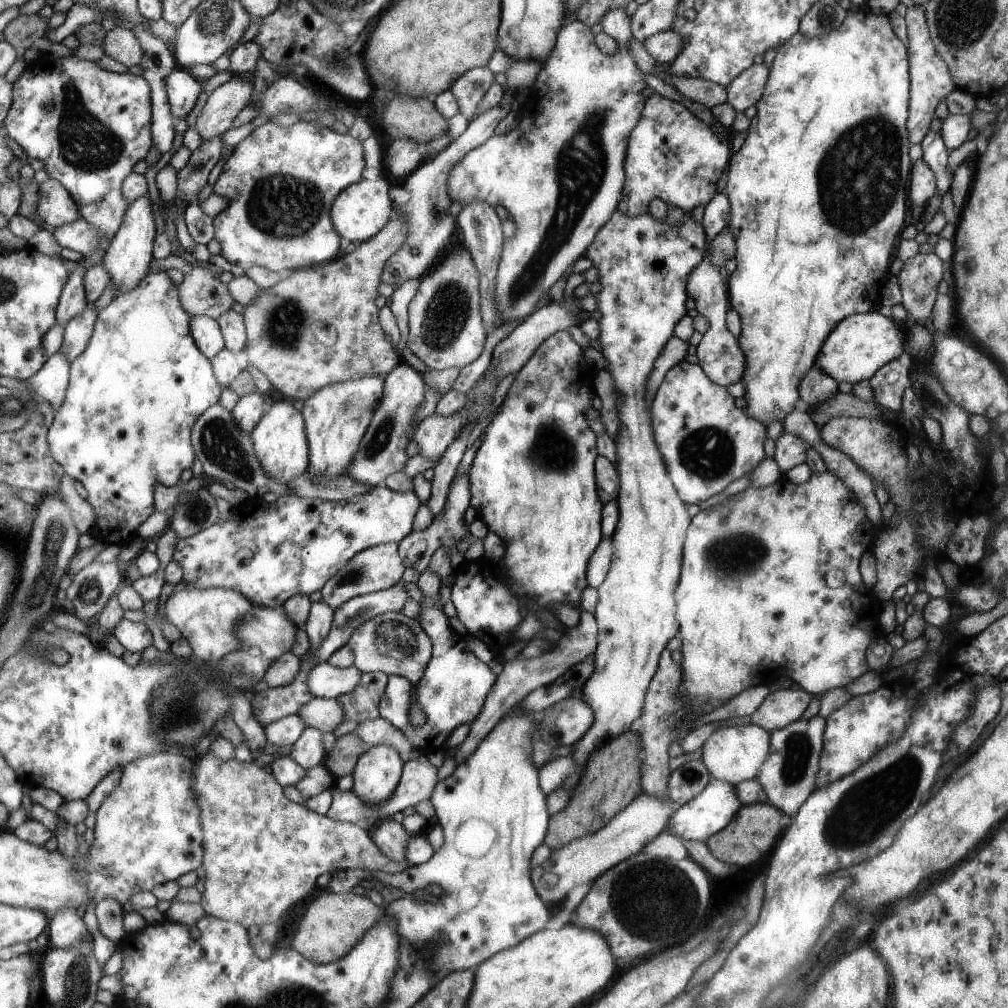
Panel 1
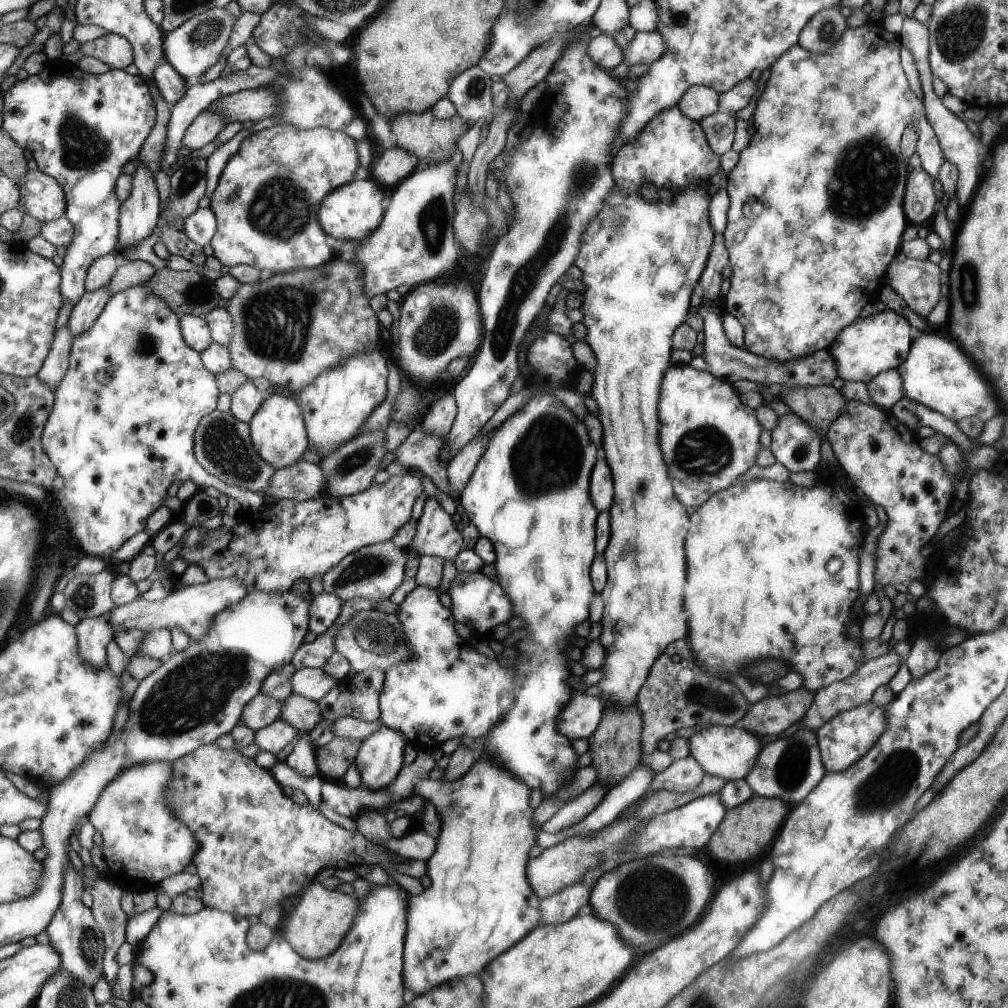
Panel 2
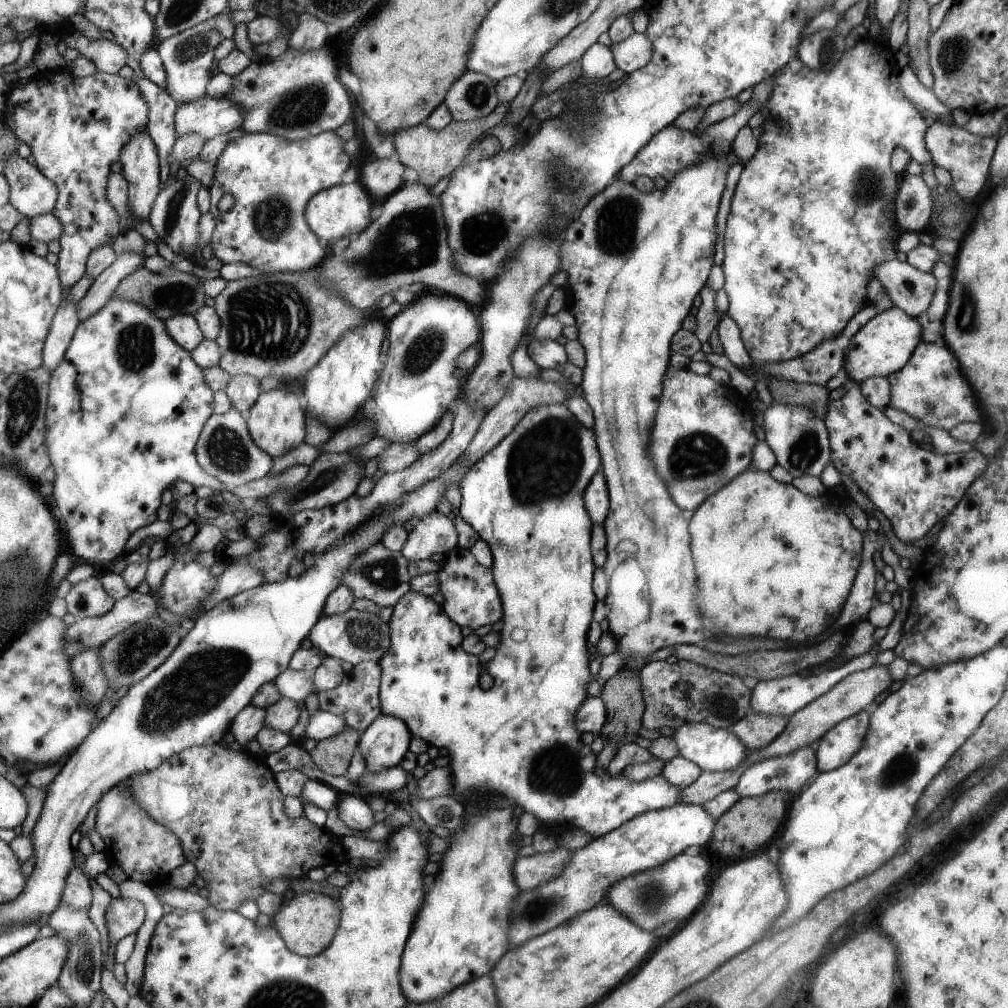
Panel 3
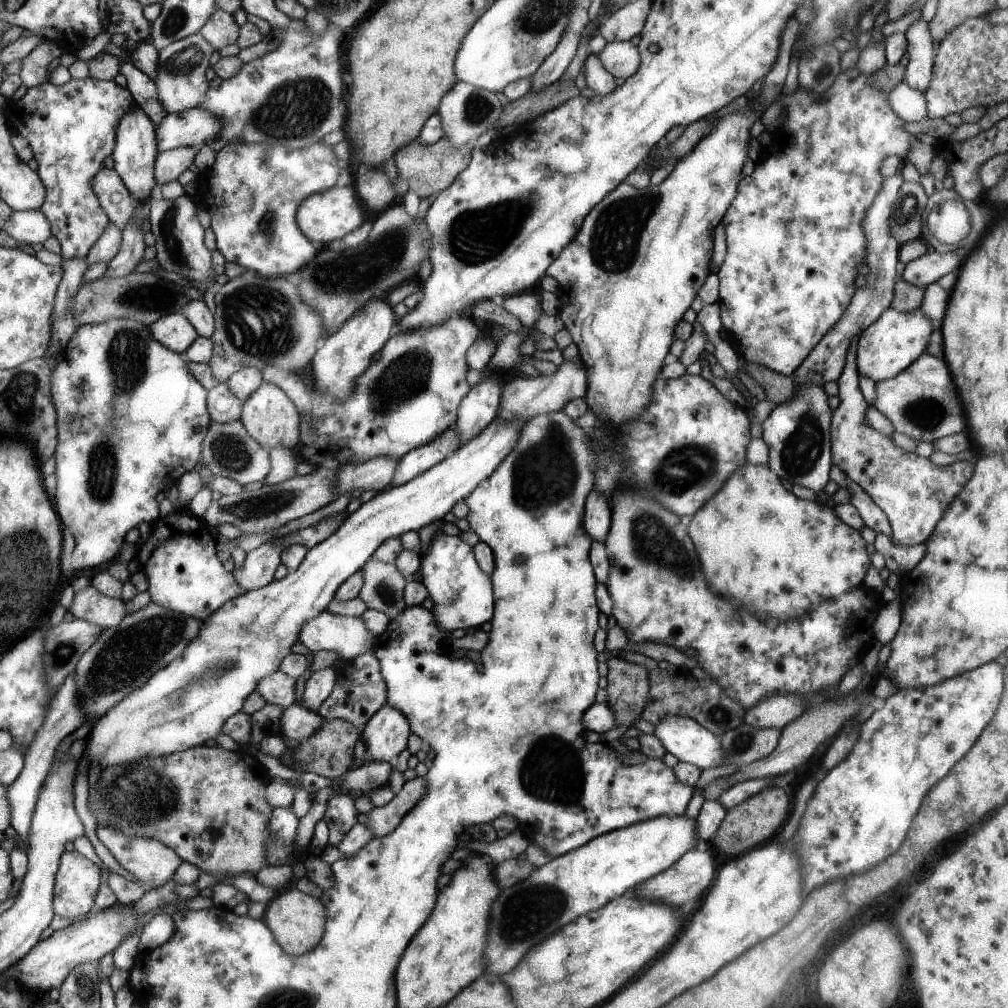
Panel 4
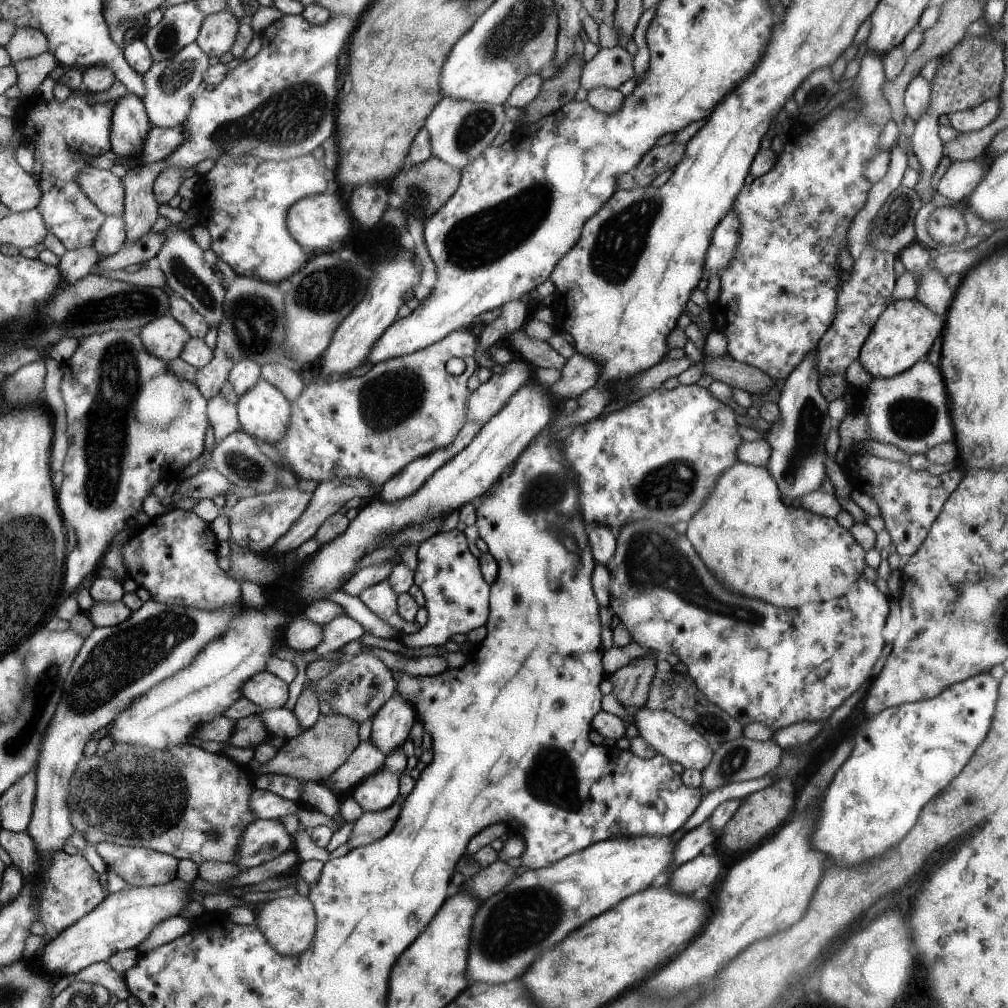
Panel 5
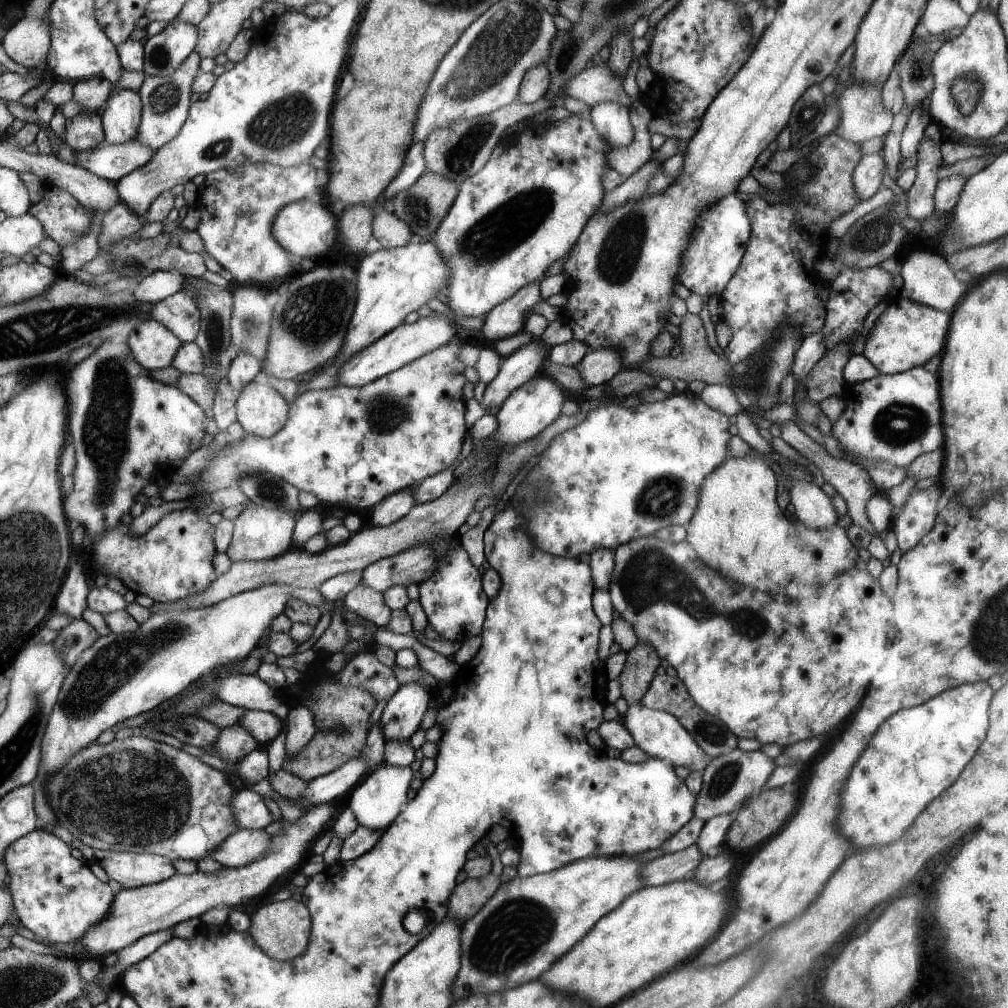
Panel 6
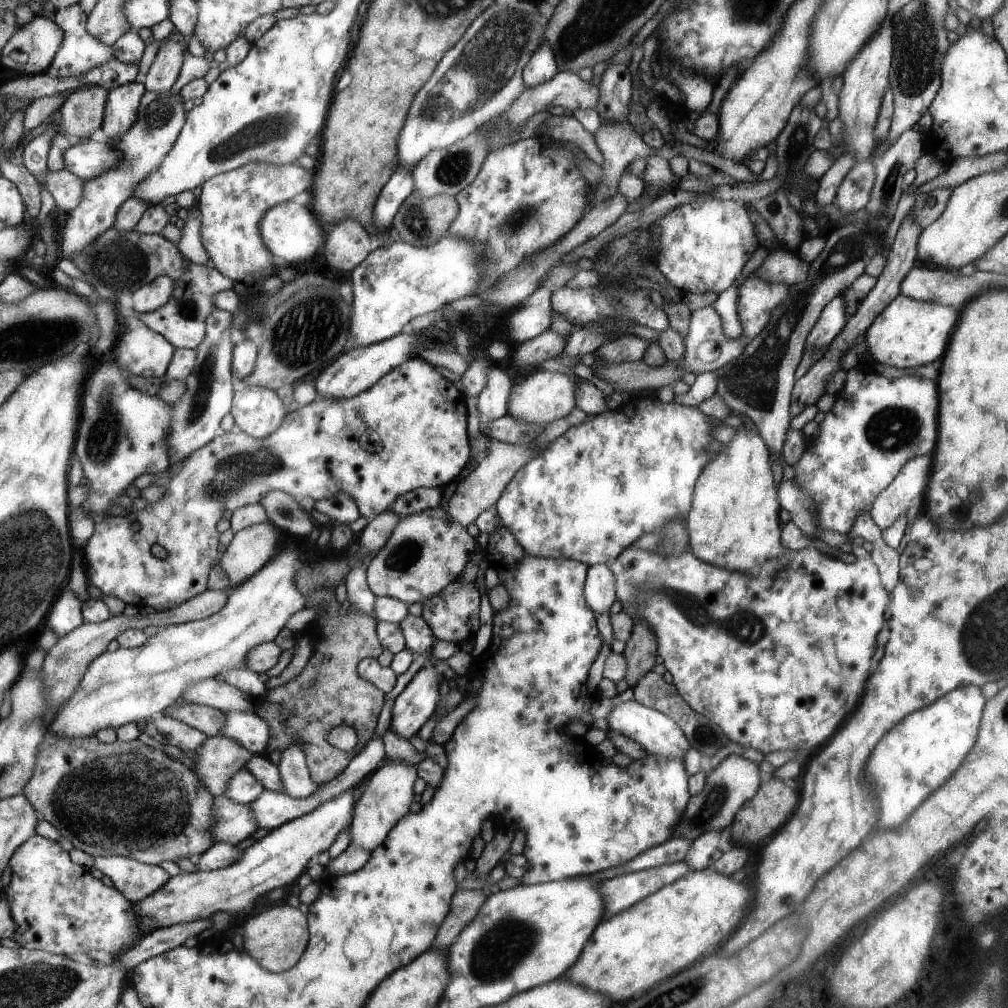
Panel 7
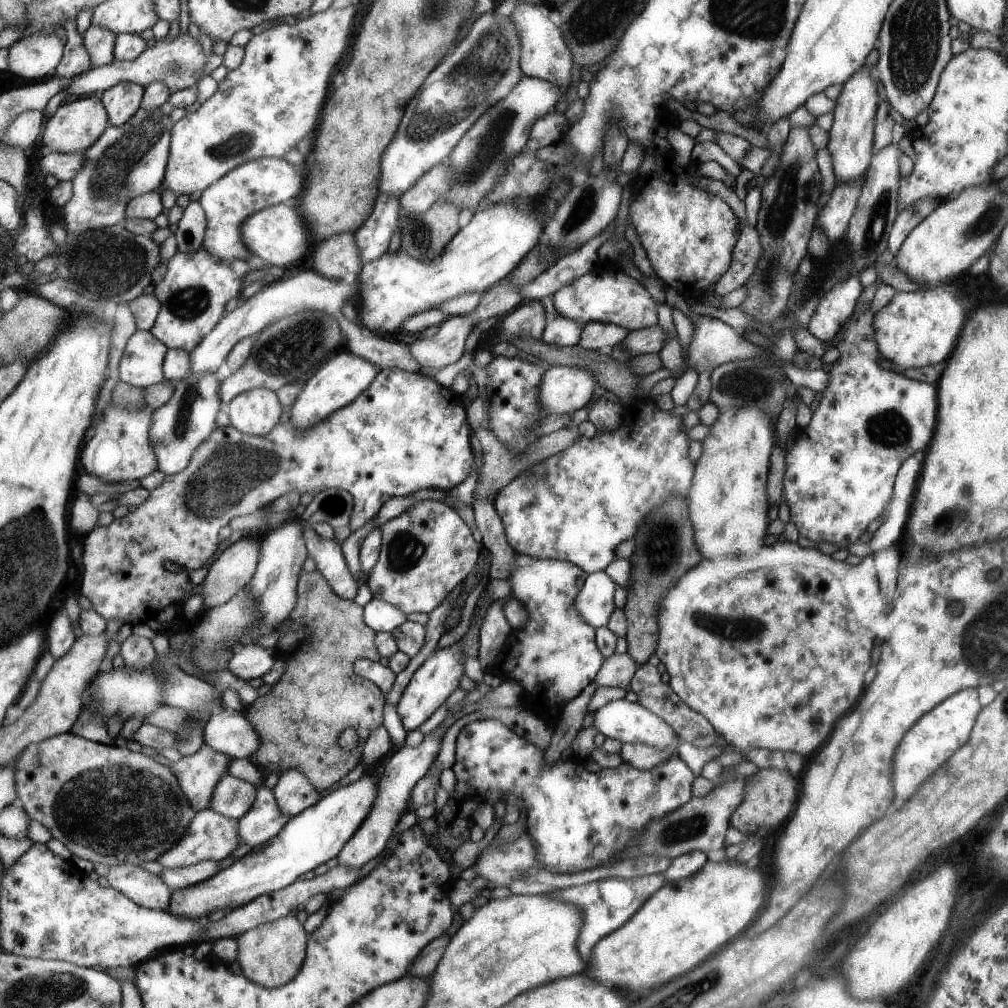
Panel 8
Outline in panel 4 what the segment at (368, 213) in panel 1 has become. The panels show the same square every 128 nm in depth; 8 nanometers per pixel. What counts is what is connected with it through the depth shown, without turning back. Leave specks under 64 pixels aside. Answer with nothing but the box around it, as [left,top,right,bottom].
[297,185,364,243]

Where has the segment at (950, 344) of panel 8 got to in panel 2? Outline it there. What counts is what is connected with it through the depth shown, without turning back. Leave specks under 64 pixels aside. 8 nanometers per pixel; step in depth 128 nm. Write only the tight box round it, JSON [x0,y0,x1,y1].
[826,308,913,383]

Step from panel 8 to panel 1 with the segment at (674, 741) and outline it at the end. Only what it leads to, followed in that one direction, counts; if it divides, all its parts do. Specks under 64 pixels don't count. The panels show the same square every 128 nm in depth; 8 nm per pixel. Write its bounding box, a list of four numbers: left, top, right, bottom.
[701,723,772,784]

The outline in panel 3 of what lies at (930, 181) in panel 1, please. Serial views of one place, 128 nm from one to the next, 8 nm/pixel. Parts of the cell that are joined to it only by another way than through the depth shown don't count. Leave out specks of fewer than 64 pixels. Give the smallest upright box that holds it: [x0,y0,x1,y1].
[894,175,934,233]

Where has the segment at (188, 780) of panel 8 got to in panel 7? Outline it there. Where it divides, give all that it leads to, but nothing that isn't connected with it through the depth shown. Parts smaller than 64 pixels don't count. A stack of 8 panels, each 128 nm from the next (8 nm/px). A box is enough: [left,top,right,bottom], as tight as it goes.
[194,735,254,798]

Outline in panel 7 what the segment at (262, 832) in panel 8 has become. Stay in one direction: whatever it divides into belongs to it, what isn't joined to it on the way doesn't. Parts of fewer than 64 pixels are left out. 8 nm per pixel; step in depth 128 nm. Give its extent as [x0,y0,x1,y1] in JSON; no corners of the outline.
[251,736,386,830]

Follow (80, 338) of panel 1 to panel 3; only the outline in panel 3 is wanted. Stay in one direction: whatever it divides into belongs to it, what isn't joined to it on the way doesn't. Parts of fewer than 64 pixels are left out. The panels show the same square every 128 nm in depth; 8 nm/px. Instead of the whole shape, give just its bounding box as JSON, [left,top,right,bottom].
[78,252,144,321]

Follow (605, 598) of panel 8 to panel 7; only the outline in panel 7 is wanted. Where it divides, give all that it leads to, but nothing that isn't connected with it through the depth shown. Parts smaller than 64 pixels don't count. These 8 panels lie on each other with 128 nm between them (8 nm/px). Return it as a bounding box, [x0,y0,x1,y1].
[585,563,617,614]

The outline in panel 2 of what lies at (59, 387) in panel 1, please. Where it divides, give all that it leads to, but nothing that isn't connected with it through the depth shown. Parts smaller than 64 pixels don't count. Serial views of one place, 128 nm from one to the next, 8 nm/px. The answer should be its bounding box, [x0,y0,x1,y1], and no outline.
[38,325,76,394]

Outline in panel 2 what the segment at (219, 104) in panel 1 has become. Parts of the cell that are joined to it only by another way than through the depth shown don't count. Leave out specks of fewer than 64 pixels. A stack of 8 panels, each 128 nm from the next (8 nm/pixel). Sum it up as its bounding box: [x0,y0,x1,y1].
[183,109,225,151]

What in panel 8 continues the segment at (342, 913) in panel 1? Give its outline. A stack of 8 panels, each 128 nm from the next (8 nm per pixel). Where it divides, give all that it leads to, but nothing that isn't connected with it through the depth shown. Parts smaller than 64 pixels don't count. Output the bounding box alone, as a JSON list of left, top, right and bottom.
[237,913,309,987]

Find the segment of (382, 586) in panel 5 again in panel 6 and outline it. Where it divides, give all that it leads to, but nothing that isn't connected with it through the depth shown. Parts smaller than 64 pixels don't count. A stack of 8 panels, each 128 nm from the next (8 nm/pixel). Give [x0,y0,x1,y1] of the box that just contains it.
[342,588,391,627]

